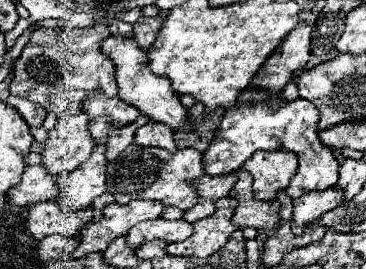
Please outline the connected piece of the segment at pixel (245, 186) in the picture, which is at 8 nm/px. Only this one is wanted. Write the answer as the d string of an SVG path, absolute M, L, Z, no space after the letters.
M245 170L237 172L239 180L233 186L233 190L229 192L229 196L239 200L239 206L233 214L233 224L241 230L241 228L255 228L261 234L271 234L273 230L277 230L279 224L279 208L281 204L277 200L271 202L259 202L253 198L251 192L251 176Z

